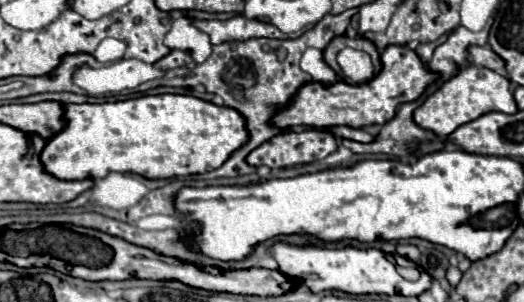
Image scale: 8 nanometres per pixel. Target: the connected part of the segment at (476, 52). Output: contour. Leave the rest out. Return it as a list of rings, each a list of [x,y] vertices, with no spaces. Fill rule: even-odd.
[[[470,46],[468,54],[470,54],[470,64],[474,64],[478,68],[490,68],[490,70],[506,74],[504,60],[490,46]]]

